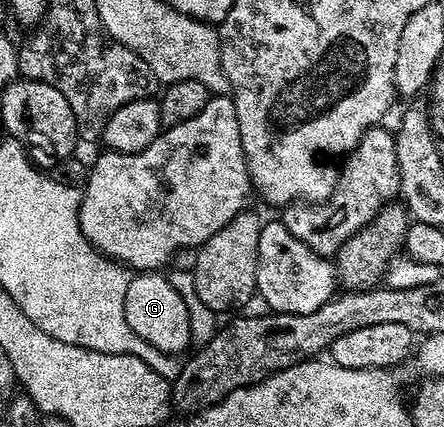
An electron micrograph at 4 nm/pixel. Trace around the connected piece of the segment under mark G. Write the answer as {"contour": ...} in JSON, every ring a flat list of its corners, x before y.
{"contour":[[143,272,132,277,125,296,126,322,135,335,159,351,178,355,192,343,191,321,182,294,173,288,167,276,161,275,159,272]]}

